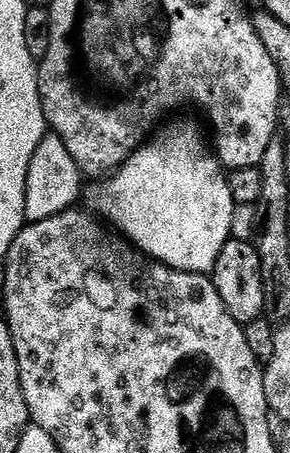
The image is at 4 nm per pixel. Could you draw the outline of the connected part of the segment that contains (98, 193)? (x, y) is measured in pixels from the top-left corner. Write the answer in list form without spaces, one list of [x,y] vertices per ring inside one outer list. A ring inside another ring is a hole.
[[[159,133],[156,134],[157,141],[156,137],[146,141],[129,156],[129,160],[116,173],[94,184],[97,186],[89,193],[88,208],[98,218],[109,217],[108,224],[124,237],[134,250],[140,251],[154,262],[168,265],[181,273],[212,274],[219,259],[219,251],[223,251],[233,231],[235,206],[226,174],[216,160],[196,161],[189,157],[189,141],[185,137],[177,141],[177,154],[169,153],[173,141],[167,134]]]

